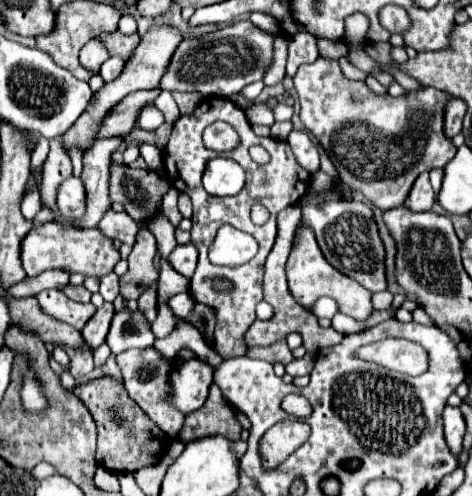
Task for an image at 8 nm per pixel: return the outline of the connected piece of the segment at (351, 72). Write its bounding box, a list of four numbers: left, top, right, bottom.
[339,56,367,80]

